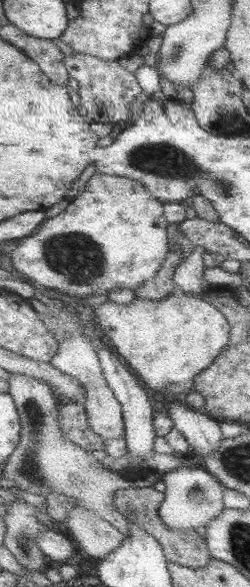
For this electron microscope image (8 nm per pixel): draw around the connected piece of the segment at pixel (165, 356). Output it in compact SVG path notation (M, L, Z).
M188 292L171 295L160 301L136 297L130 304L116 304L107 300L94 310L94 315L112 347L125 359L140 380L154 392L164 391L168 385L174 383L191 385L196 376L213 365L231 340L231 325L228 318L210 303L200 300L199 295L193 296Z

